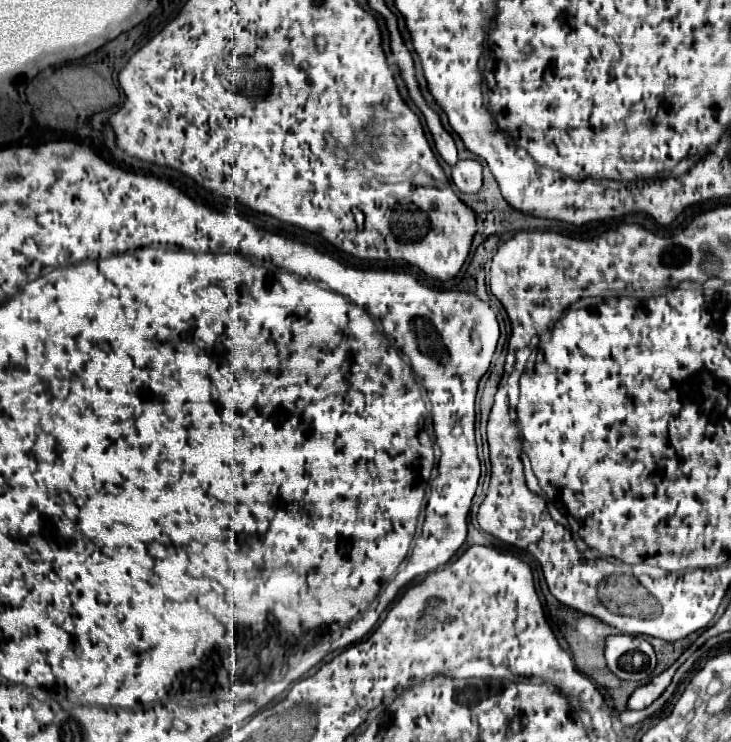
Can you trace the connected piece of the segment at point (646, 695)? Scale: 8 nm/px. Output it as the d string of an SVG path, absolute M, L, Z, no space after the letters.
M675 667L673 669L665 669L659 677L655 677L653 681L649 681L645 685L641 685L639 689L635 689L635 693L629 697L627 707L629 709L645 709L645 707L649 707L669 687L673 675L675 675Z

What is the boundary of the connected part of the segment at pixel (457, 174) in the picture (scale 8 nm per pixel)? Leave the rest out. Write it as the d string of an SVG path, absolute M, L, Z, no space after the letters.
M473 159L459 161L453 167L453 183L457 185L457 189L461 193L477 193L481 189L481 183L483 183L481 165Z

